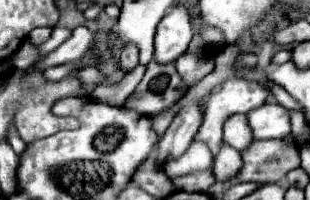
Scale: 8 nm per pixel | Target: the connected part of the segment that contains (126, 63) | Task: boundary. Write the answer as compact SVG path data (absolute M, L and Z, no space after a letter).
M124 44L122 56L120 56L120 66L124 72L132 70L138 64L138 46L136 44Z

